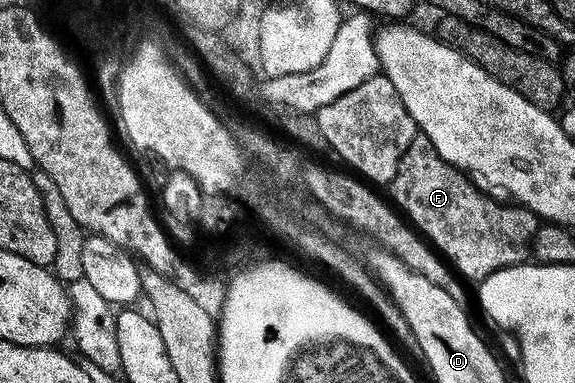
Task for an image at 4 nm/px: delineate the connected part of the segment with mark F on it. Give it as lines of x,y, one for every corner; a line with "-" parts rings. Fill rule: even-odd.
419,134
411,138
411,146
407,146
403,158
399,158
399,170
395,170
395,178
387,192
406,221
466,281
486,280
501,268
513,268
530,259
539,217
530,208
494,200
479,191
465,173
439,155
425,136

